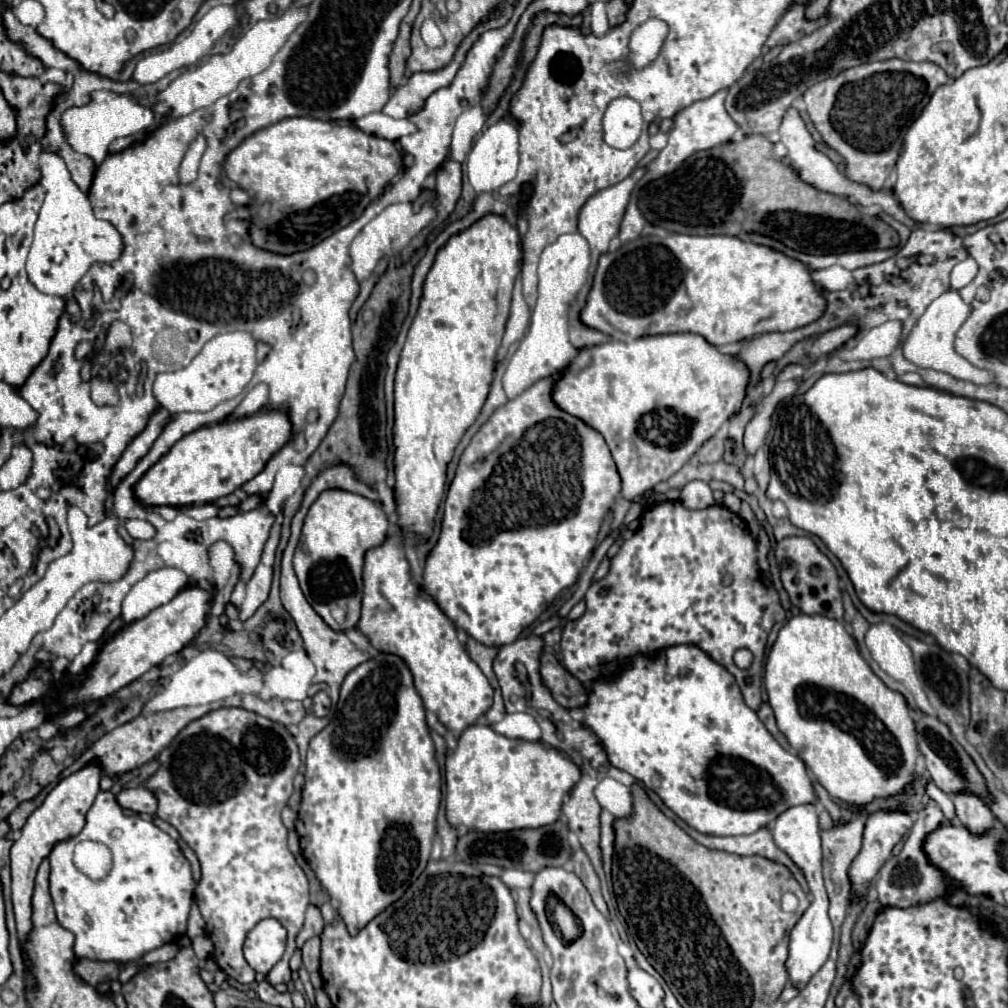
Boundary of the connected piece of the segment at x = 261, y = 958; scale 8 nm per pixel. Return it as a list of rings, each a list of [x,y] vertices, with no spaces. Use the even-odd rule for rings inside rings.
[[[276,919],[258,923],[244,943],[244,957],[254,971],[266,973],[266,965],[276,965],[286,947],[286,929]]]

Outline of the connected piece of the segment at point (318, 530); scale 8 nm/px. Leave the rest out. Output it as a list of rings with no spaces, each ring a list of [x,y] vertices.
[[[326,491],[310,507],[302,537],[294,555],[294,571],[304,597],[334,631],[346,631],[360,621],[362,567],[366,551],[380,547],[388,535],[388,519],[380,503],[350,495],[348,491]]]

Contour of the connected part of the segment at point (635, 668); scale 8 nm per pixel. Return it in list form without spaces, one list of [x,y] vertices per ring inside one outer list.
[[[678,645],[678,647],[668,647],[662,653],[650,657],[650,655],[638,655],[632,661],[630,669],[620,671],[614,677],[608,679],[596,679],[590,685],[590,699],[588,705],[584,707],[584,723],[600,737],[608,759],[614,767],[630,773],[632,777],[636,777],[638,781],[642,781],[648,789],[656,791],[660,795],[660,799],[664,801],[666,807],[670,807],[680,819],[684,819],[690,827],[698,829],[700,833],[708,833],[708,835],[746,835],[746,833],[756,833],[758,829],[766,827],[768,823],[772,823],[780,813],[784,813],[790,807],[796,805],[808,805],[808,803],[816,803],[816,793],[812,787],[812,779],[808,777],[806,765],[800,757],[788,753],[784,747],[778,745],[778,741],[768,733],[768,729],[764,727],[764,723],[758,719],[758,715],[744,703],[742,693],[736,685],[736,679],[718,663],[714,663],[708,653],[704,653],[700,647],[694,645]]]

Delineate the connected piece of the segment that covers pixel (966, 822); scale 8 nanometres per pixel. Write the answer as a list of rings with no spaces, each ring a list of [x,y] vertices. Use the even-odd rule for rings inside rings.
[[[954,795],[954,805],[962,827],[966,827],[972,835],[984,835],[994,829],[996,819],[990,807],[986,807],[986,803],[982,803],[976,795]]]

